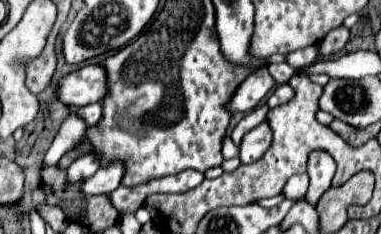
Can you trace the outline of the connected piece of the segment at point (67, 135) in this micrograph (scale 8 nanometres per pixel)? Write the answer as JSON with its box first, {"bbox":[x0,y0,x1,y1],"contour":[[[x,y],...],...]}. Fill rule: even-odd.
{"bbox":[44,111,86,163],"contour":[[[72,111],[70,117],[62,123],[58,135],[54,137],[54,141],[52,141],[52,145],[50,145],[44,161],[50,161],[52,159],[52,163],[56,163],[66,151],[74,149],[84,139],[84,135],[86,135],[86,133],[80,133],[80,129],[86,129],[86,123],[84,123],[84,119],[80,119]]]}

